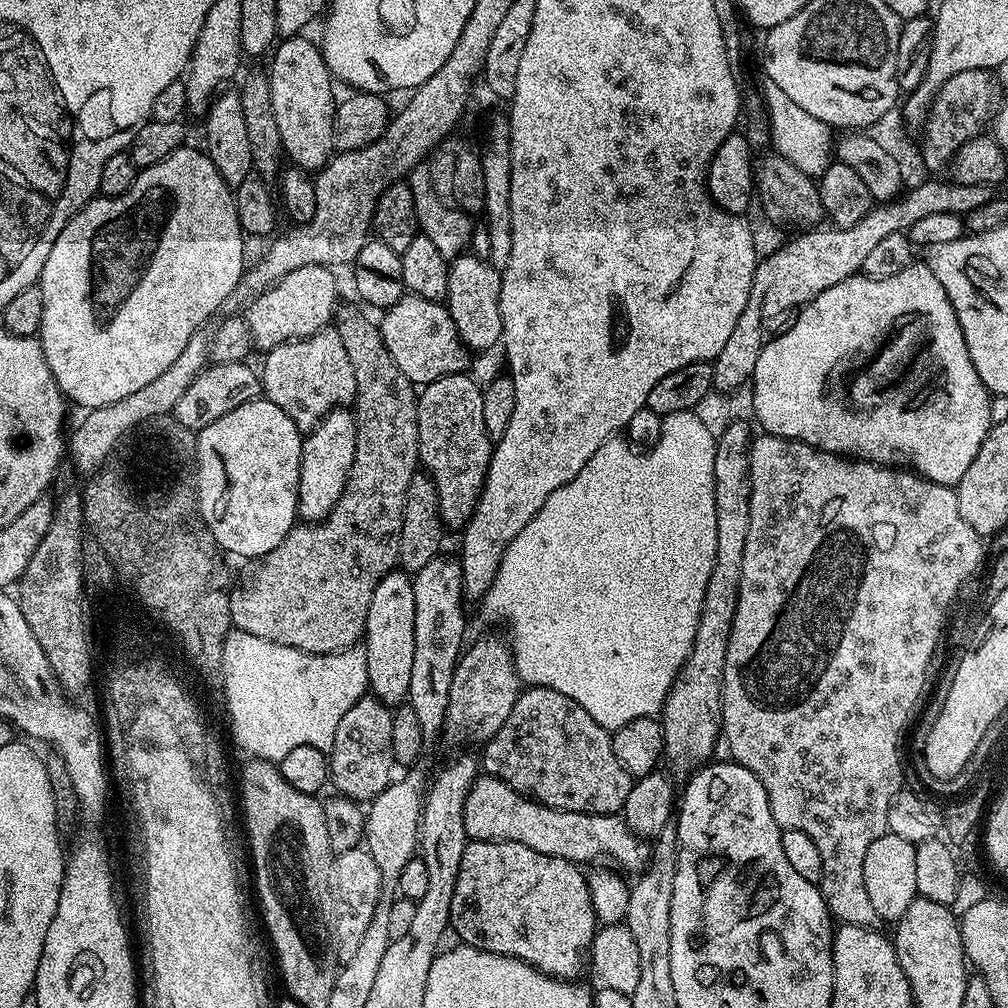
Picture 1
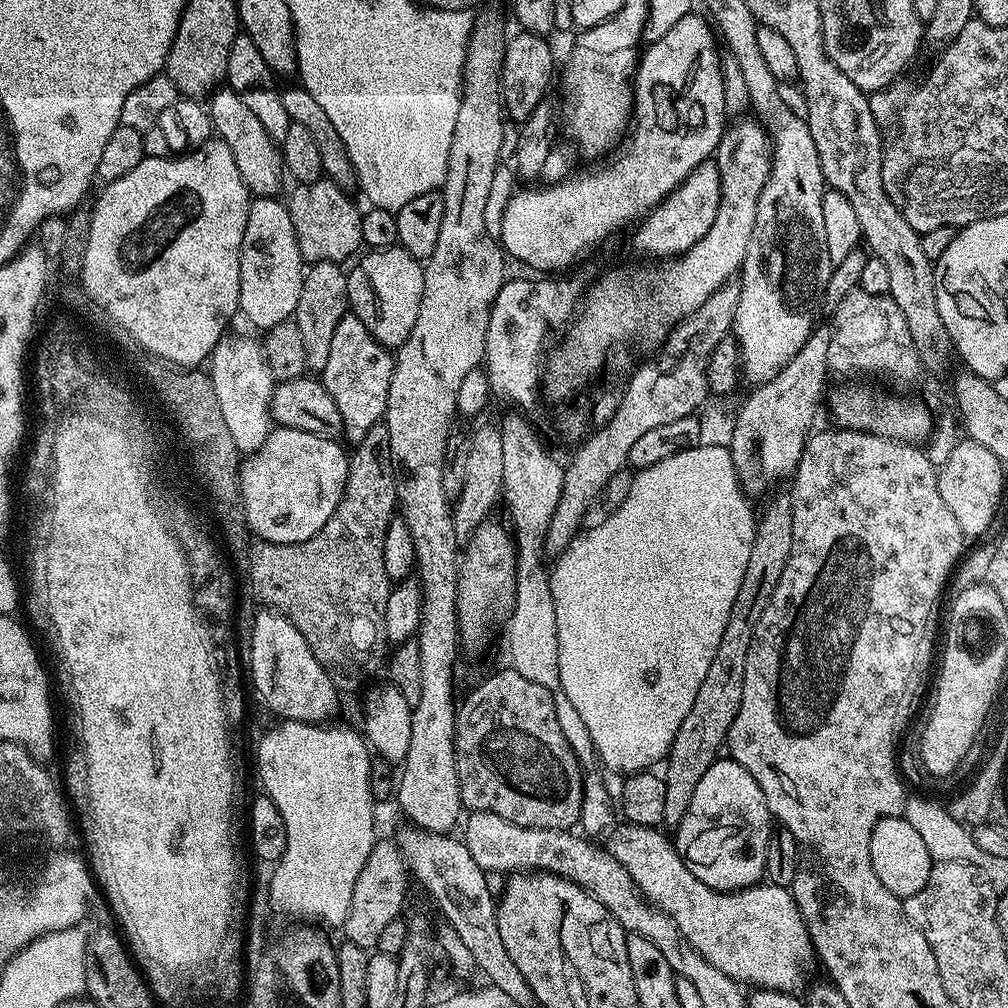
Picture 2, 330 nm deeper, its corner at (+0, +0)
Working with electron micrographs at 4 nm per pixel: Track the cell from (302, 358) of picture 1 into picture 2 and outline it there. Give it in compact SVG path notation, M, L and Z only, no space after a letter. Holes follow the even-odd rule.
M334 260L318 262L305 267L302 294L298 294L298 306L296 307L294 319L298 326L298 331L302 333L308 368L313 373L323 373L326 358L330 358L330 342L334 338L334 330L348 311L347 271Z

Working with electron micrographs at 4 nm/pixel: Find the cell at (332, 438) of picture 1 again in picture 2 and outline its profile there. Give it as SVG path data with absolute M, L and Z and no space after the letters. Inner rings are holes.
M346 314L342 317L330 342L330 358L326 358L322 382L326 390L330 390L330 398L334 398L338 414L342 414L342 436L349 445L355 446L362 442L370 426L383 421L390 394L393 363L393 353L379 344L357 316Z

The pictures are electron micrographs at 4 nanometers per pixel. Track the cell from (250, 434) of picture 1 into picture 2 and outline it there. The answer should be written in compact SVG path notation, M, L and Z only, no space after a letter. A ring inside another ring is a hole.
M276 426L260 449L241 463L240 497L253 537L275 544L297 544L314 538L326 526L348 477L349 453L343 443L336 443L340 442L331 436Z

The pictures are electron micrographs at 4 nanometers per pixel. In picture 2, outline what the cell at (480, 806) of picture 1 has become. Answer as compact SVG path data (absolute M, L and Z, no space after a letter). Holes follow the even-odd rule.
M620 822L607 833L606 847L611 856L618 858L618 862L626 866L626 874L634 878L641 894L672 919L674 926L682 930L690 946L694 946L694 950L698 950L698 954L702 954L702 958L706 958L710 966L722 970L726 978L744 986L756 984L752 986L757 989L770 988L775 992L799 993L799 988L805 987L804 967L814 960L814 949L810 934L806 930L806 922L791 891L777 884L761 882L750 888L742 888L739 892L715 892L710 886L706 886L706 882L698 882L698 878L690 874L677 845L671 844L663 834L665 835L659 827L647 828Z

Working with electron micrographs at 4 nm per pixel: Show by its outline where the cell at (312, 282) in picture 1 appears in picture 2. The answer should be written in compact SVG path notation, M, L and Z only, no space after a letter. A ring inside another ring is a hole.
M327 178L309 184L296 184L293 189L292 197L287 197L286 203L290 222L294 222L298 250L304 261L313 265L327 260L344 262L347 256L355 257L362 248L362 212L348 197L351 195Z

